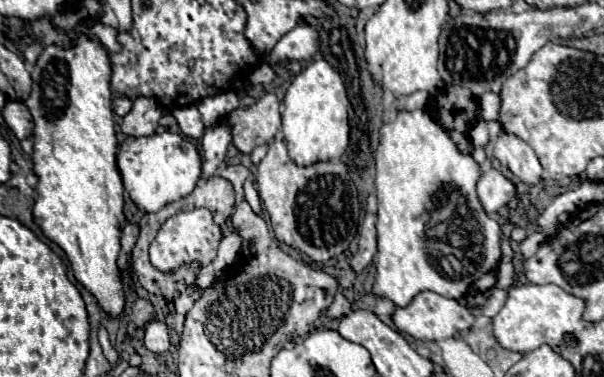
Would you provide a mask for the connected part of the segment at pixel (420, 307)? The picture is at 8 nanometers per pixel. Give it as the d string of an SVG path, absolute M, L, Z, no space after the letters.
M419 292L411 300L411 304L407 304L403 308L395 306L395 312L391 314L391 320L401 332L405 332L405 334L409 334L409 336L413 336L417 340L441 342L445 338L453 338L457 332L469 330L471 324L473 324L473 314L467 308L459 306L455 300L443 298L443 296L435 294L435 292Z

